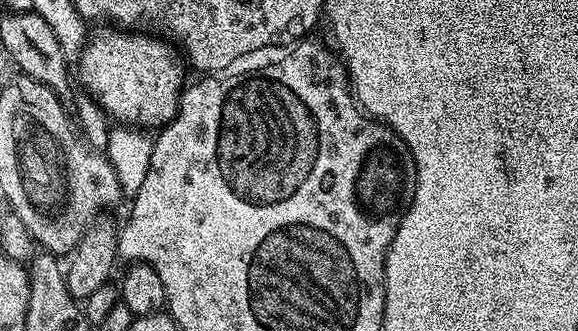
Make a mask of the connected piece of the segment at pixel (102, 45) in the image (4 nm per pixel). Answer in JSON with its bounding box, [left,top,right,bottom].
[78,24,186,128]

